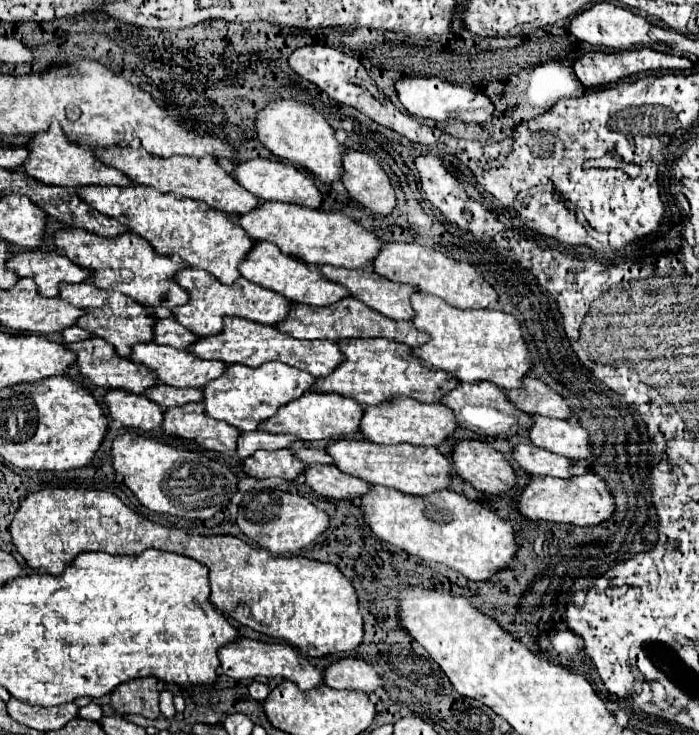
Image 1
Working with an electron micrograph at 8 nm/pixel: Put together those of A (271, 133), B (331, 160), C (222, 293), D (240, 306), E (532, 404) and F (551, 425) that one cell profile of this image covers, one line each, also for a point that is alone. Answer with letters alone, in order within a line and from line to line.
A B
C D
E
F

